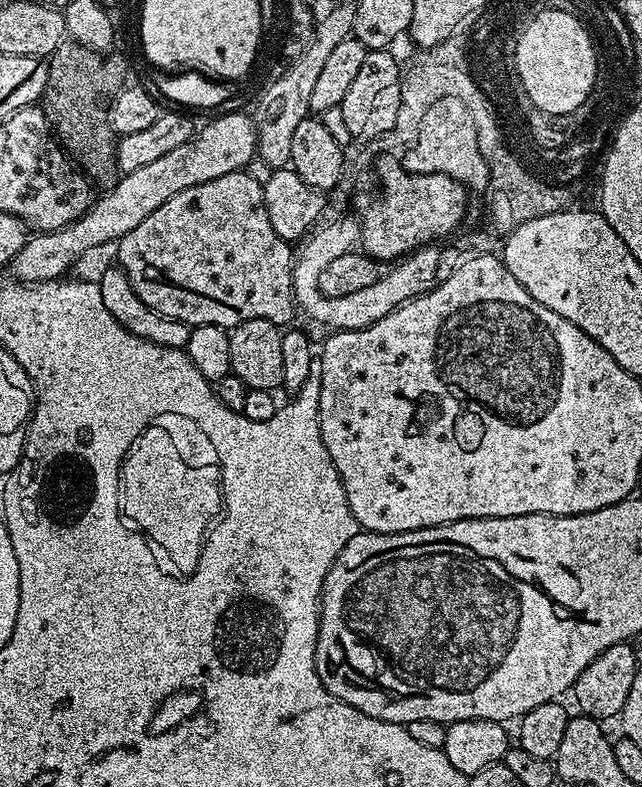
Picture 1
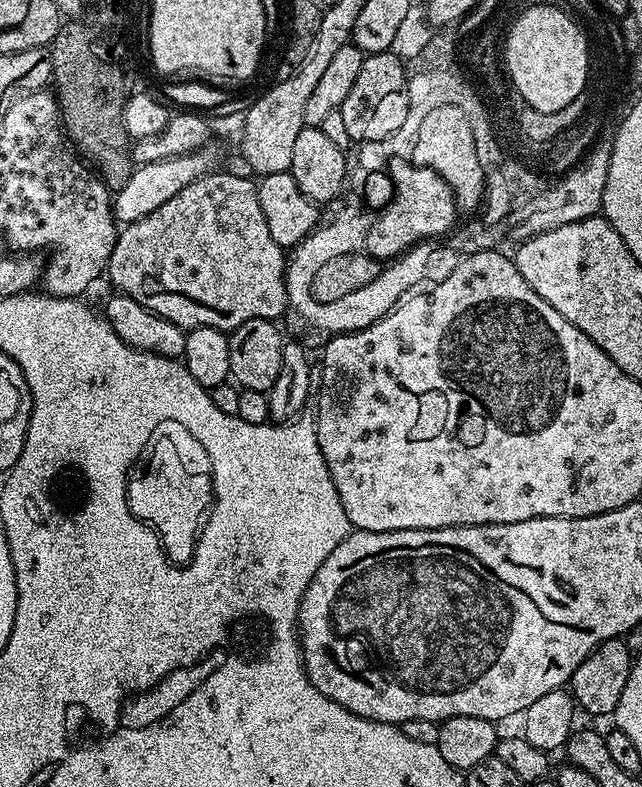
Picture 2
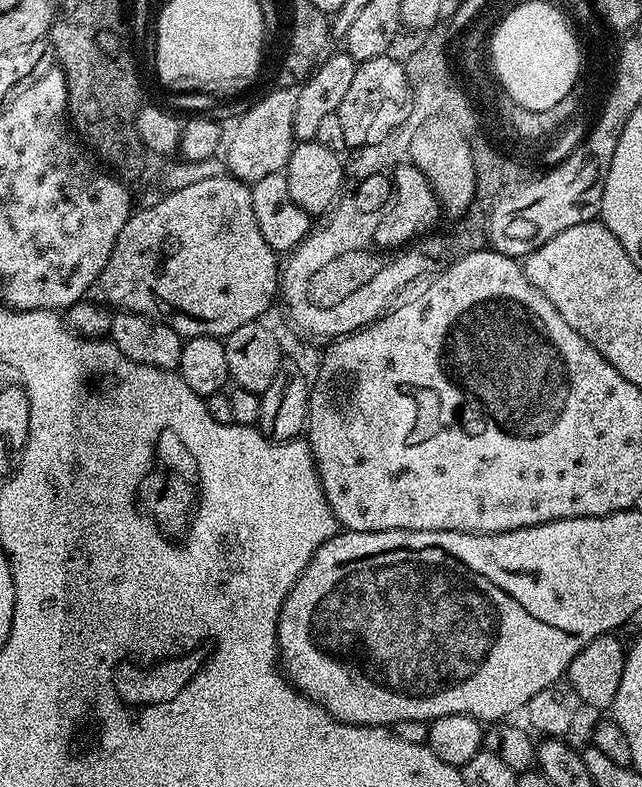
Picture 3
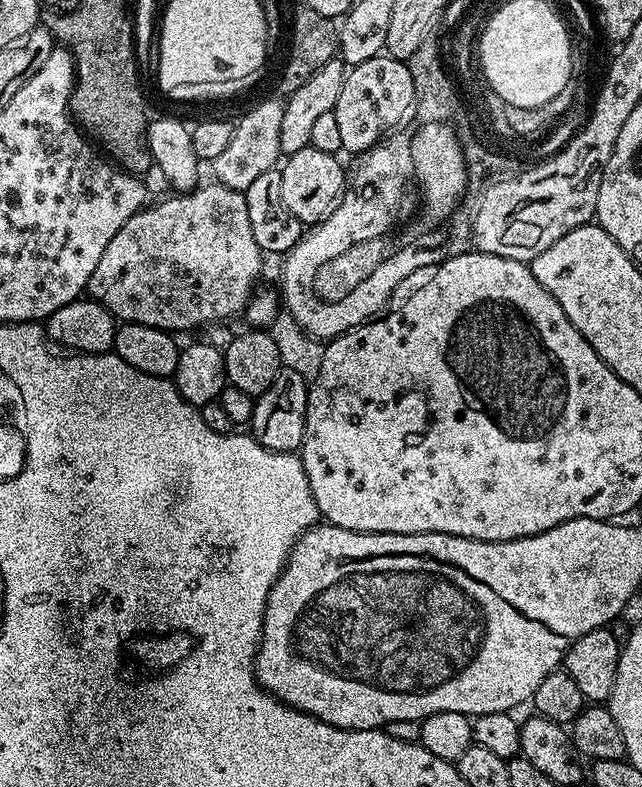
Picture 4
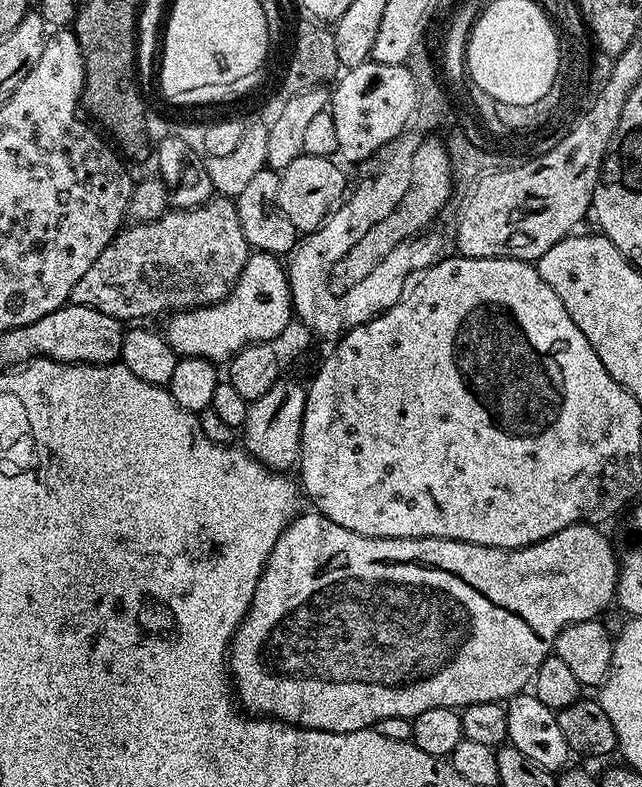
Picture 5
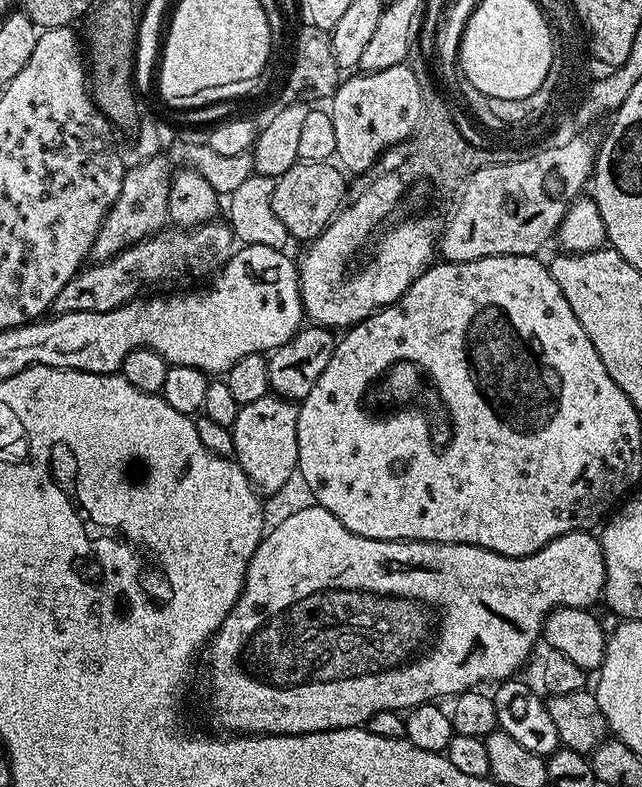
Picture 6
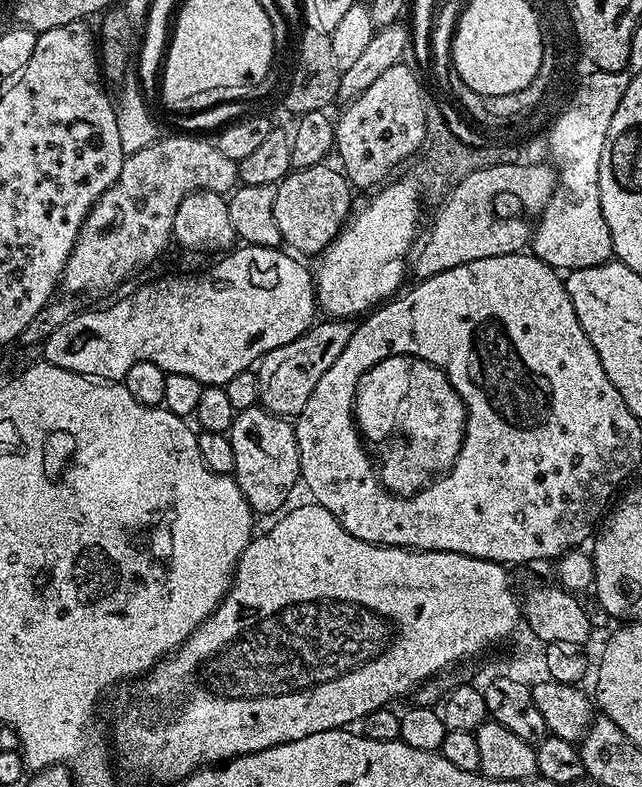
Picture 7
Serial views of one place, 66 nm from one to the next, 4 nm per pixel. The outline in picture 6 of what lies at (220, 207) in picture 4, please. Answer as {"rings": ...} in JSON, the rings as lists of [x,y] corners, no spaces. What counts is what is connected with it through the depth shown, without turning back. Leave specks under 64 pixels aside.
{"rings":[[[213,222],[210,224],[199,224],[197,228],[169,227],[162,232],[155,232],[153,236],[146,236],[129,248],[124,248],[111,260],[95,263],[92,267],[85,267],[83,271],[72,277],[62,290],[58,290],[58,298],[54,298],[50,309],[52,316],[62,314],[78,314],[79,312],[105,312],[120,308],[131,300],[141,295],[143,288],[151,284],[164,284],[167,280],[184,280],[187,276],[204,276],[215,273],[217,269],[227,262],[234,251],[234,237],[231,228],[224,222]]]}

